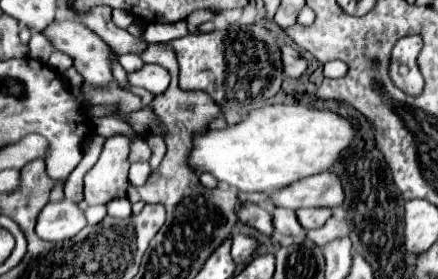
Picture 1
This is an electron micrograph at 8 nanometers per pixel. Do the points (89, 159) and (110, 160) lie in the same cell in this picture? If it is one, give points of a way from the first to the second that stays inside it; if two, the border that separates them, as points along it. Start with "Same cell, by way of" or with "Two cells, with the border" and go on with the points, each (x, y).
Two cells, with the border (83, 199), (84, 176), (100, 158), (107, 139)

